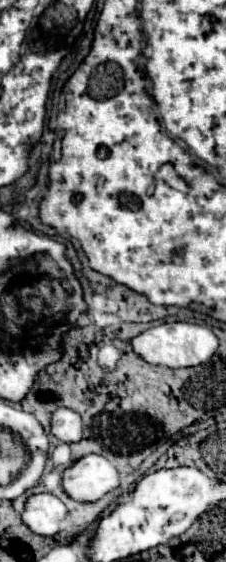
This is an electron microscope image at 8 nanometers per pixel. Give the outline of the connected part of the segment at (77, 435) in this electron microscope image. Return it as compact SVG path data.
M57 408L51 416L51 434L61 442L77 442L83 438L81 416L69 408Z

